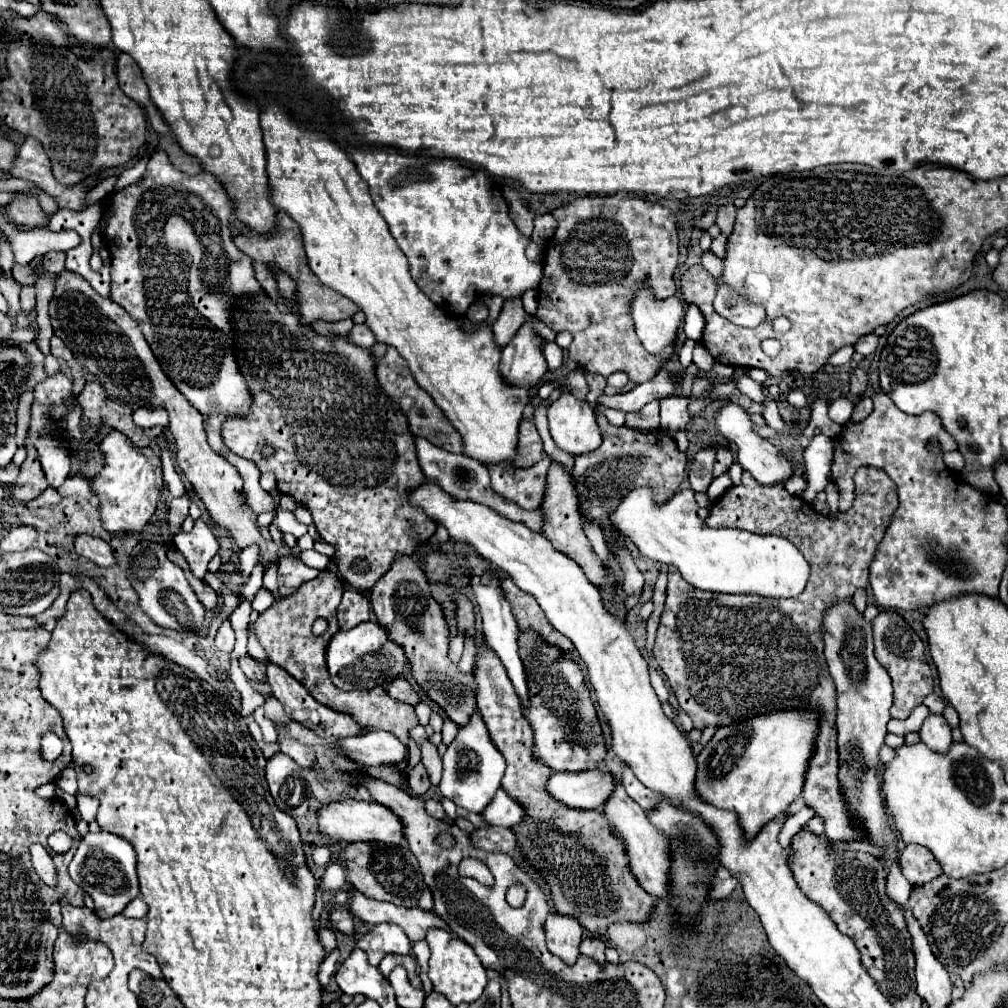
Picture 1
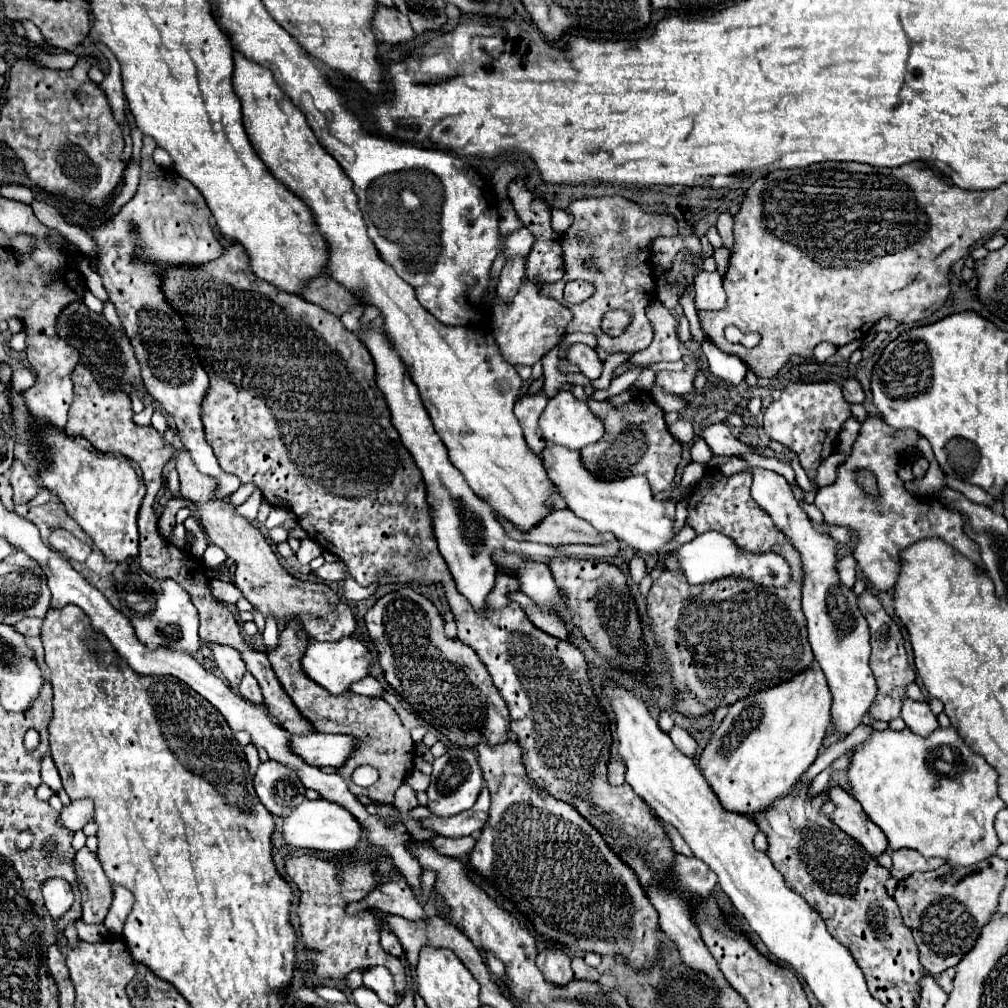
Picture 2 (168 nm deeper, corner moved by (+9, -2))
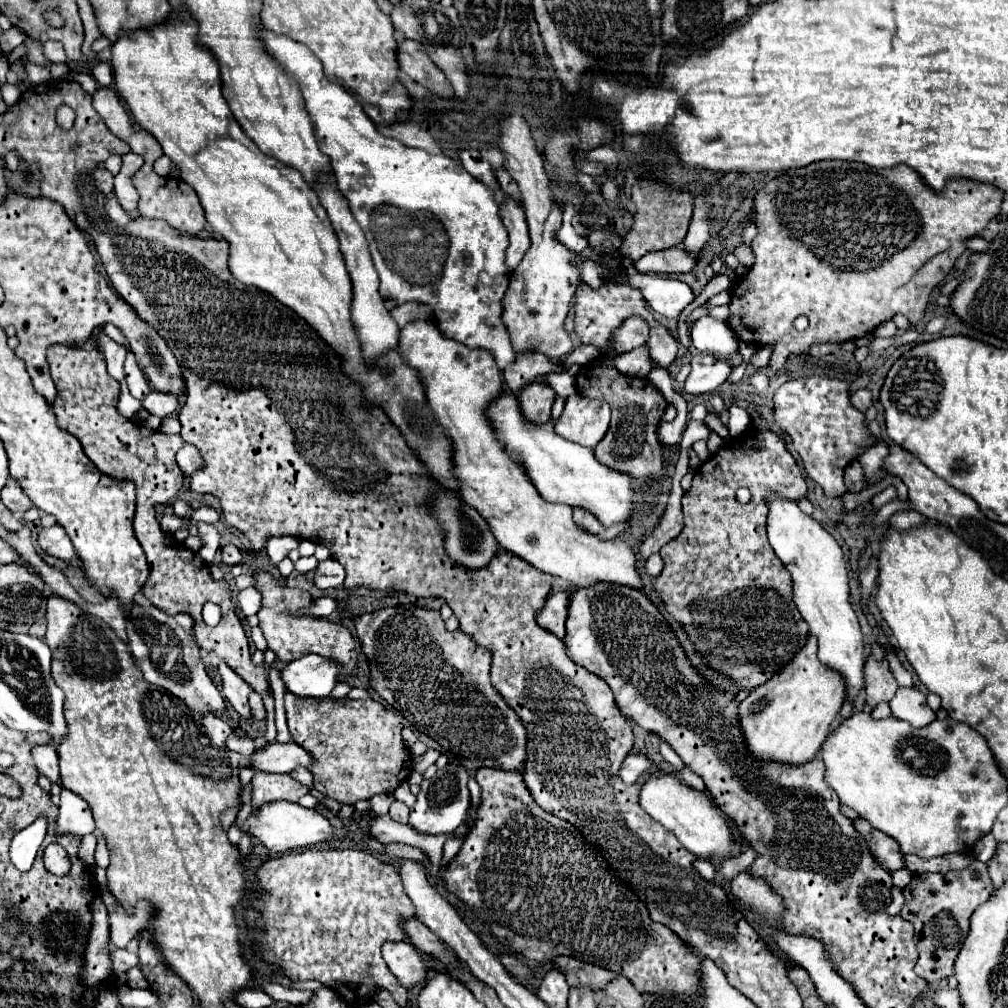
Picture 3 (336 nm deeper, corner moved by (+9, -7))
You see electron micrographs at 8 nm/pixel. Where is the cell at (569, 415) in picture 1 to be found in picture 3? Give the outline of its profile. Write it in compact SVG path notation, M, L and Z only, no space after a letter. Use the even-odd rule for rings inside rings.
M570 395L554 429L560 437L582 447L596 447L606 435L610 423L610 407L602 399Z

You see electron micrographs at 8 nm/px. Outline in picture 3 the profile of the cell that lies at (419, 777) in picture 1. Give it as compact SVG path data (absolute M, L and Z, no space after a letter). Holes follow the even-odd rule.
M394 801L392 807L390 807L390 817L392 817L394 821L408 823L408 813L410 813L410 809L408 809L404 803L400 803L400 801Z

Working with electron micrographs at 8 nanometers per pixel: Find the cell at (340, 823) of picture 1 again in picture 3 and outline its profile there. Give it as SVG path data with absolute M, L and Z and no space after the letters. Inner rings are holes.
M274 801L274 803L260 807L258 817L248 817L248 821L240 825L240 829L258 837L266 845L266 849L272 853L284 853L290 849L310 847L310 845L324 843L324 841L330 841L336 837L334 827L318 809L306 809L306 807L302 807L298 803L290 803L290 801Z

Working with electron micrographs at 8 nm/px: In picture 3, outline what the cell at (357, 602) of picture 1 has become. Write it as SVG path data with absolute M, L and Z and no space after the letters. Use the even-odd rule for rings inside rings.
M266 569L254 571L252 577L254 577L254 587L262 595L262 607L258 611L260 629L268 641L268 647L276 653L276 657L282 663L290 663L290 661L300 659L308 653L320 653L322 657L330 657L330 659L340 661L344 665L342 677L340 677L344 681L356 665L356 641L354 641L350 629L342 623L334 623L334 621L310 615L310 613L294 615L296 611L306 611L314 605L314 599L308 591L286 587Z

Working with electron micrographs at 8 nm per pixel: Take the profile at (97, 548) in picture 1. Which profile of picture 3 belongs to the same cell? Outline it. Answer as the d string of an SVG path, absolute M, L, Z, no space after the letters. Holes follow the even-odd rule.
M60 525L50 527L50 529L40 529L38 545L48 555L60 557L60 559L64 559L68 563L78 561L78 555L74 553L74 547L72 547L72 541L70 541L70 537L66 535L66 531Z

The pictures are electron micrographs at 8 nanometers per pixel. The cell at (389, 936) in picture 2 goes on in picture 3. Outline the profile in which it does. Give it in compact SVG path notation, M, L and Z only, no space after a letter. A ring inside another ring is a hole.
M386 941L382 947L382 955L384 955L384 961L390 967L390 971L398 977L398 981L404 987L412 987L414 983L418 983L426 977L428 967L412 943Z

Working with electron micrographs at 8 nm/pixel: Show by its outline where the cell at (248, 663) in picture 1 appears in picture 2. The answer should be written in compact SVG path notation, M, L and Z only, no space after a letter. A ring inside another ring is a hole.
M246 672L246 676L242 678L242 684L240 684L240 688L238 688L238 694L240 694L244 700L256 704L256 706L262 706L262 704L264 704L264 698L262 698L262 692L260 692L260 688L258 688L258 682L254 680L254 676L252 676L250 672Z

